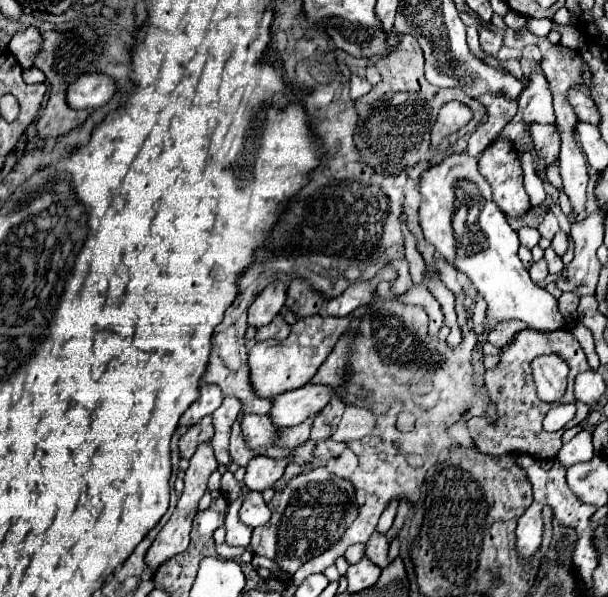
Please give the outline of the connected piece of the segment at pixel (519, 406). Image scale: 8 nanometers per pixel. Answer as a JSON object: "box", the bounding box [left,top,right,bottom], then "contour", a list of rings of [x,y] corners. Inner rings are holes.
{"box":[467,329,591,461],"contour":[[[527,329],[527,331],[519,333],[519,337],[515,337],[515,341],[507,349],[501,351],[501,355],[499,355],[501,363],[495,369],[491,369],[491,371],[485,373],[485,387],[489,391],[491,401],[497,407],[497,421],[491,423],[487,417],[483,417],[483,419],[471,419],[467,423],[469,431],[471,431],[471,439],[473,439],[473,443],[477,445],[477,449],[481,453],[489,453],[491,457],[533,455],[539,461],[555,459],[555,455],[559,453],[559,449],[563,445],[561,443],[563,431],[547,433],[543,429],[541,421],[547,415],[547,411],[551,409],[551,405],[545,403],[545,401],[541,401],[537,397],[533,375],[531,375],[531,361],[535,357],[551,355],[551,353],[559,355],[569,365],[569,377],[567,377],[569,385],[567,385],[565,395],[559,399],[559,403],[575,403],[577,405],[577,415],[571,421],[571,425],[577,425],[577,423],[581,423],[581,421],[587,419],[591,407],[573,399],[573,379],[581,371],[589,369],[585,353],[583,353],[579,341],[573,337],[573,333],[569,333],[565,329],[559,329],[559,331],[553,331],[553,333],[537,333],[535,329]]]}

